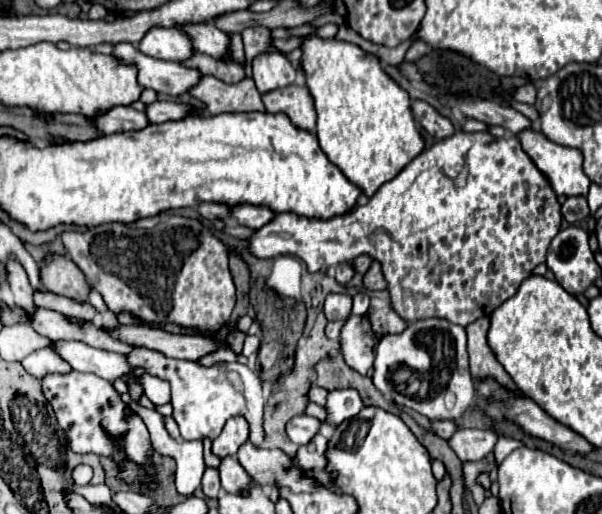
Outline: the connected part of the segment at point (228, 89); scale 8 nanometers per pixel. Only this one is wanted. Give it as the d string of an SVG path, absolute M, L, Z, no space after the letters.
M203 76L189 94L201 100L209 114L265 112L253 78L245 78L239 84L225 84L213 76Z

